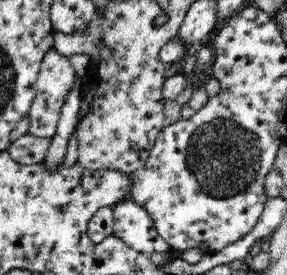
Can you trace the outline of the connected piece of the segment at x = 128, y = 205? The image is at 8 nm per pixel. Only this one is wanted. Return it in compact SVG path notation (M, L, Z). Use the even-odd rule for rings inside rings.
M124 199L113 208L113 234L148 257L170 251L166 240L154 229L146 210L132 199Z

